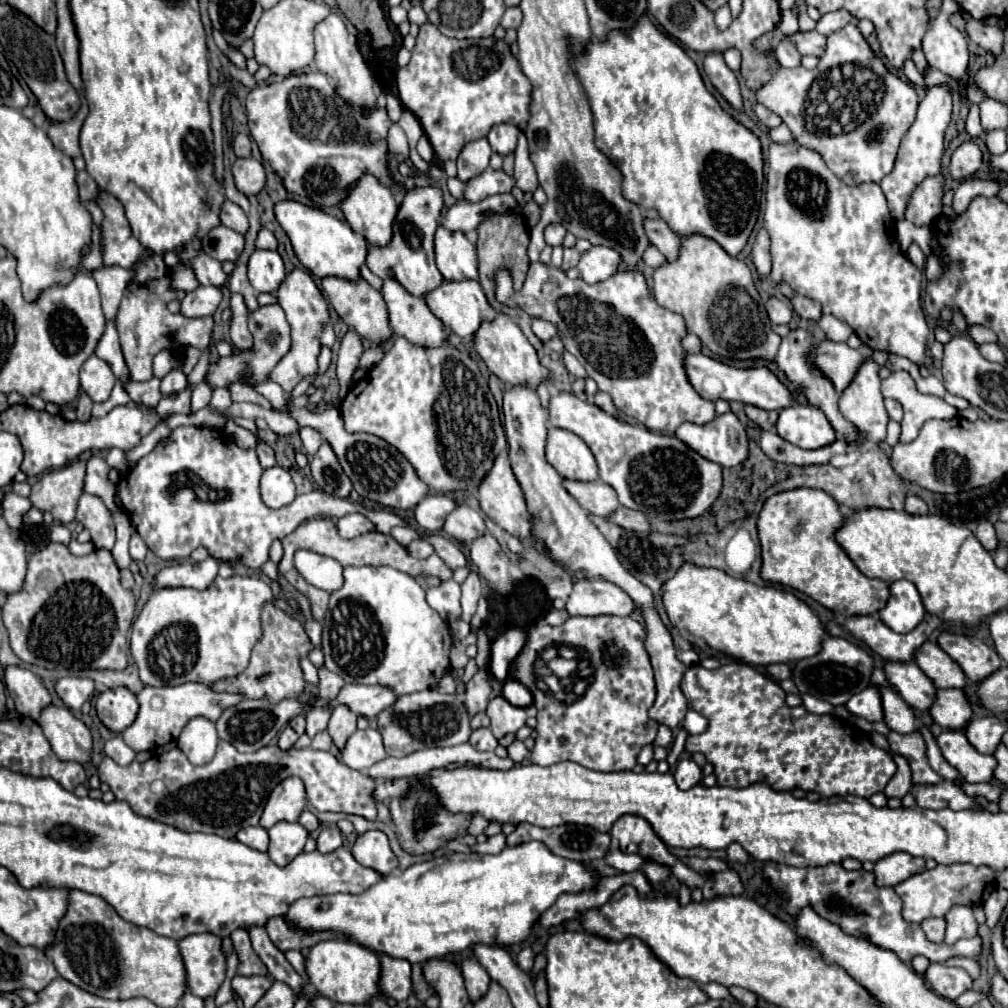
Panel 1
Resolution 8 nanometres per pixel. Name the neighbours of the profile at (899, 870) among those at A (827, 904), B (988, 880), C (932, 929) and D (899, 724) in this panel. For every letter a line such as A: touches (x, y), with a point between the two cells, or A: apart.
A: touches (878, 885)
B: touches (909, 876)
C: apart
D: apart

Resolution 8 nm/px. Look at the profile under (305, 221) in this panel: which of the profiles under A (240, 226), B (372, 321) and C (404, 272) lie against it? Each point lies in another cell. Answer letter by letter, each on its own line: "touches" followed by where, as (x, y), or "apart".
A: apart
B: touches (341, 278)
C: touches (367, 255)

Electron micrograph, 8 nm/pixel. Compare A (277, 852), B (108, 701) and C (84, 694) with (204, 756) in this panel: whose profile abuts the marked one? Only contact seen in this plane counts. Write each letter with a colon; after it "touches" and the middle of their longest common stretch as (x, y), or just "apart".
A: apart
B: apart
C: apart

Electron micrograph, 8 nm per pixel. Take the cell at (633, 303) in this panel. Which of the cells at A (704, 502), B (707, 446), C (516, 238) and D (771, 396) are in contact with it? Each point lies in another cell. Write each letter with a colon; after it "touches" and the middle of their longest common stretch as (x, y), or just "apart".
A: touches (645, 426)
B: touches (694, 423)
C: touches (525, 278)
D: touches (691, 383)

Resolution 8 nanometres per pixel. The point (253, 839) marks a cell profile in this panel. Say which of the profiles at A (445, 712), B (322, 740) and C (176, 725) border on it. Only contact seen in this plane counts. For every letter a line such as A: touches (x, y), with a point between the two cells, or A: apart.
A: apart
B: apart
C: apart

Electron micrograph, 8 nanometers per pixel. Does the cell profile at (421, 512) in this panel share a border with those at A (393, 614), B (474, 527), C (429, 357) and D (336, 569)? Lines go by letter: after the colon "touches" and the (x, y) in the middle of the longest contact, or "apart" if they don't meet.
A: apart
B: touches (447, 516)
C: touches (440, 493)
D: apart

